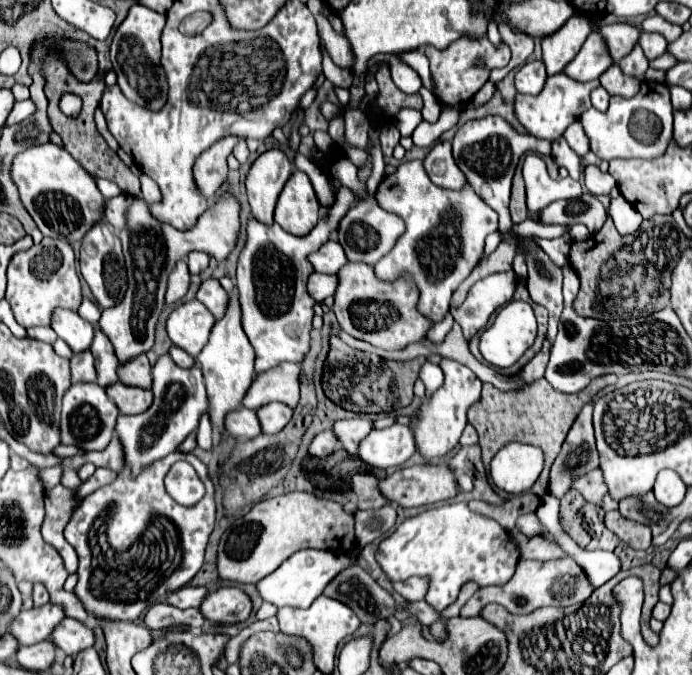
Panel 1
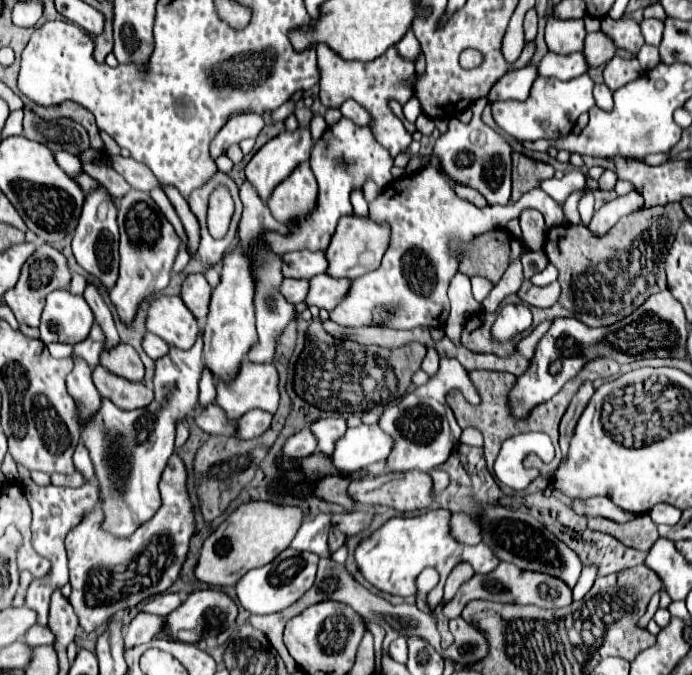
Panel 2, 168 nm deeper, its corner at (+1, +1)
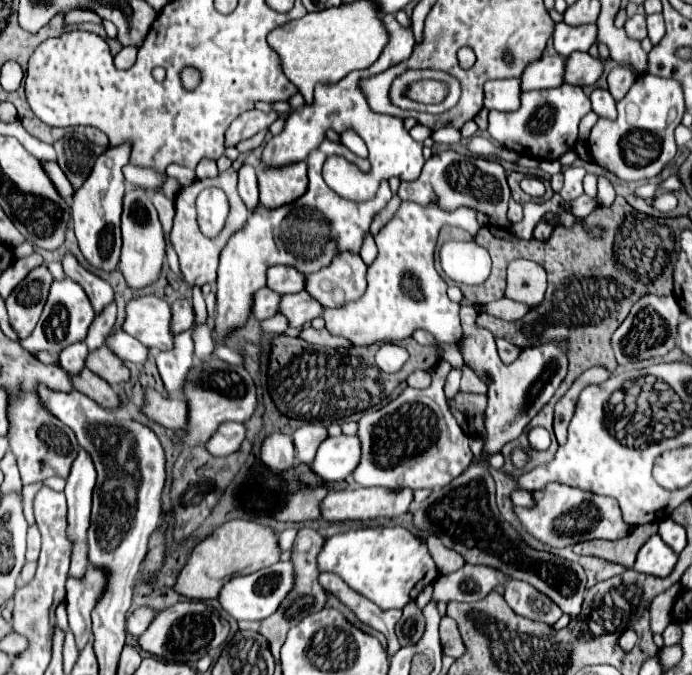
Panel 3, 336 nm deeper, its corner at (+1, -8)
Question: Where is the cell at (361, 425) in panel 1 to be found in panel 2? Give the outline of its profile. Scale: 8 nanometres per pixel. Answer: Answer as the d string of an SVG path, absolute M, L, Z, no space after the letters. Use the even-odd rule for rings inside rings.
M332 416L328 418L320 418L316 422L312 422L310 432L316 436L318 442L318 450L326 456L332 454L334 450L334 442L346 432L346 422L343 416Z

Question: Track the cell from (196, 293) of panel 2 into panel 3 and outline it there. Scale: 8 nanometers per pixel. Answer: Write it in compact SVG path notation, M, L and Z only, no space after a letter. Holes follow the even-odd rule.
M180 299L172 303L172 327L174 333L182 333L194 325L194 307L190 299Z

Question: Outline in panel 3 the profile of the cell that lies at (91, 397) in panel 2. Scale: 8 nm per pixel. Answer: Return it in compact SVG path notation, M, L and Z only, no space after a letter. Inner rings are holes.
M84 341L66 347L66 351L62 351L62 353L58 355L60 365L62 365L70 375L78 375L78 373L86 367L86 357L88 357L88 349L86 349Z

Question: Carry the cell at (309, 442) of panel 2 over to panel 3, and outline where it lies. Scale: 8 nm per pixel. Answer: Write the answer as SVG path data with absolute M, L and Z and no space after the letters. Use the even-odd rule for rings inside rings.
M274 433L270 435L264 445L262 445L262 453L260 453L262 463L266 463L272 471L288 471L290 467L294 467L296 461L296 453L294 453L294 441L290 435L282 435L282 433Z

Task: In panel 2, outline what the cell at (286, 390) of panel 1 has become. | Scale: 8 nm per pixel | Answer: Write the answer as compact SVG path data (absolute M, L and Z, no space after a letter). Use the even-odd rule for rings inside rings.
M242 360L242 366L238 368L238 374L224 382L216 380L216 404L226 412L228 420L238 420L242 414L246 414L252 408L260 408L266 412L276 412L278 408L278 372L272 364L254 364L248 360Z

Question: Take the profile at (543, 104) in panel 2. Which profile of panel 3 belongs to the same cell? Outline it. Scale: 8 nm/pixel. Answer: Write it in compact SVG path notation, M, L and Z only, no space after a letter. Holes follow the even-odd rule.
M564 83L558 89L526 91L522 93L522 105L518 111L490 111L488 133L504 147L512 147L520 153L530 153L538 159L558 159L562 153L574 149L578 137L578 123L590 111L590 99L578 85Z

